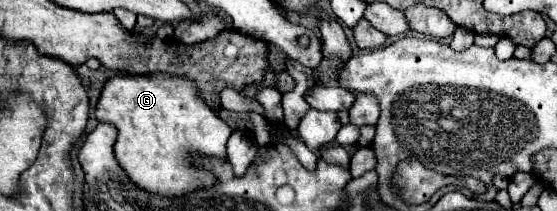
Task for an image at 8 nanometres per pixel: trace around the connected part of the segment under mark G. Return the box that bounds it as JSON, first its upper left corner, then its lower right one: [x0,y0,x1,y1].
[95,75,231,195]

